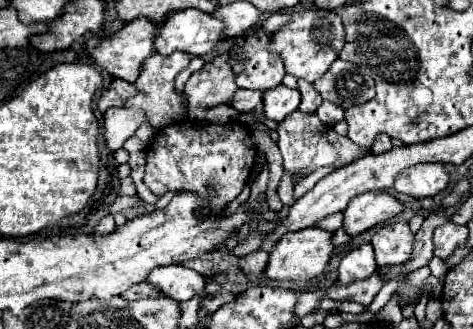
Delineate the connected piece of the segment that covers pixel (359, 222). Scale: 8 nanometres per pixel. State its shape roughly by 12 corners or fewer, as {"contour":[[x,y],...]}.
{"contour":[[385,190],[355,196],[343,228],[357,236],[401,214],[403,202]]}

